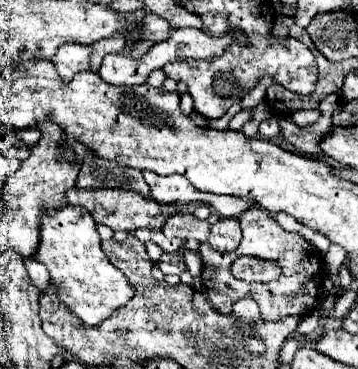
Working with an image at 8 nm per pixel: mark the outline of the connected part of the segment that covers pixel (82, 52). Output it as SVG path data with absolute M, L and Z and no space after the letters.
M64 44L58 48L56 56L52 58L62 82L72 80L72 76L76 72L88 70L88 56L90 56L92 48L90 46L82 46L82 44Z

